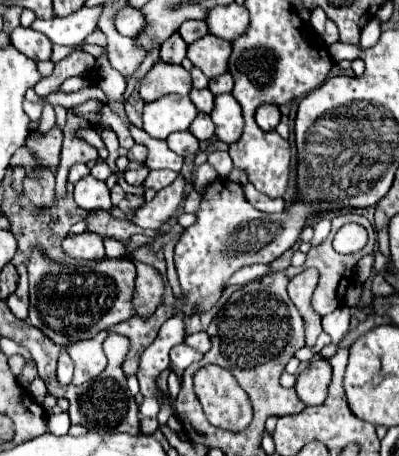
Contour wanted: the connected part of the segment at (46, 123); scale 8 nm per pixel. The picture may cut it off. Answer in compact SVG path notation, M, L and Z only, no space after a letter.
M44 106L44 114L42 114L42 118L40 118L40 128L38 128L38 132L40 132L40 134L50 132L50 130L54 128L54 120L56 120L54 108L52 108L52 106Z

